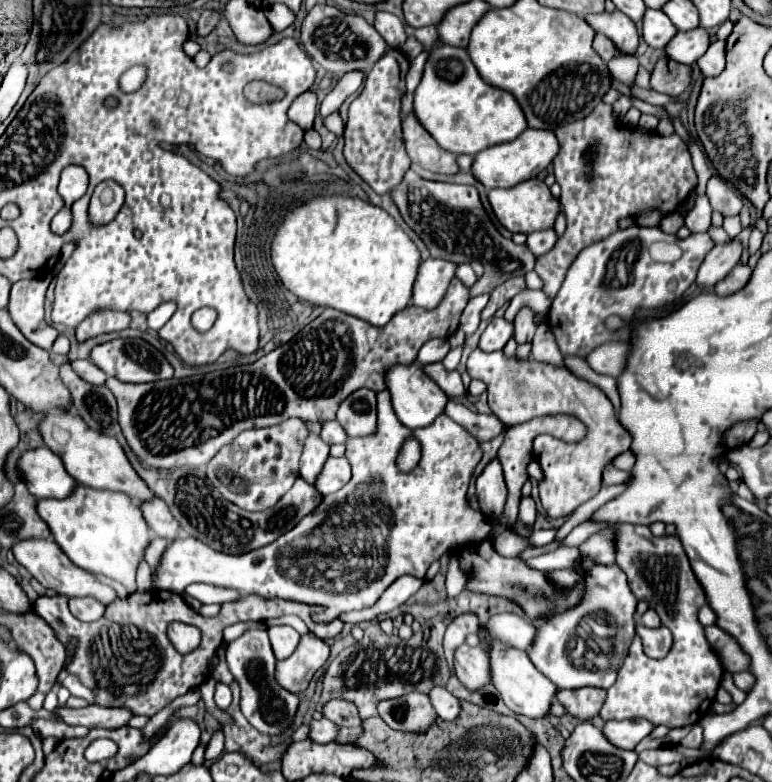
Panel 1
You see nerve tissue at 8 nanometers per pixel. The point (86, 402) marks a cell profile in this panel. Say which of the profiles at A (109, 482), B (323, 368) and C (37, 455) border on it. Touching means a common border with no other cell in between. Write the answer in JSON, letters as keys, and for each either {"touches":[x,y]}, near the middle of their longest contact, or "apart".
{"A":{"touches":[89,425]},"B":{"touches":[116,411]},"C":"apart"}

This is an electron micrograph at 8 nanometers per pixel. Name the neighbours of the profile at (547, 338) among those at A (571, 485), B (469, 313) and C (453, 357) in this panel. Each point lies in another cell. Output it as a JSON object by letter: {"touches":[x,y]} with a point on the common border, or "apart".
{"A":{"touches":[547,362]},"B":"apart","C":"apart"}

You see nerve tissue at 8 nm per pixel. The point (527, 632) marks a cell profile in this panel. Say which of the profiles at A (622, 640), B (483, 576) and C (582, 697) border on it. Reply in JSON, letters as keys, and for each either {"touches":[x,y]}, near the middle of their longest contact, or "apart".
{"A":{"touches":[534,638]},"B":{"touches":[528,617]},"C":"apart"}

